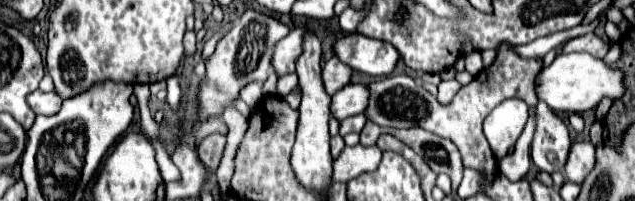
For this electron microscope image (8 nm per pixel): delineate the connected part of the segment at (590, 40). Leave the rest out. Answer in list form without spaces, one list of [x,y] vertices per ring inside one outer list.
[[[585,33],[585,35],[581,35],[581,37],[569,39],[569,41],[563,45],[563,53],[573,53],[573,51],[587,51],[587,53],[603,59],[605,53],[609,51],[609,43],[601,41],[595,33]]]

